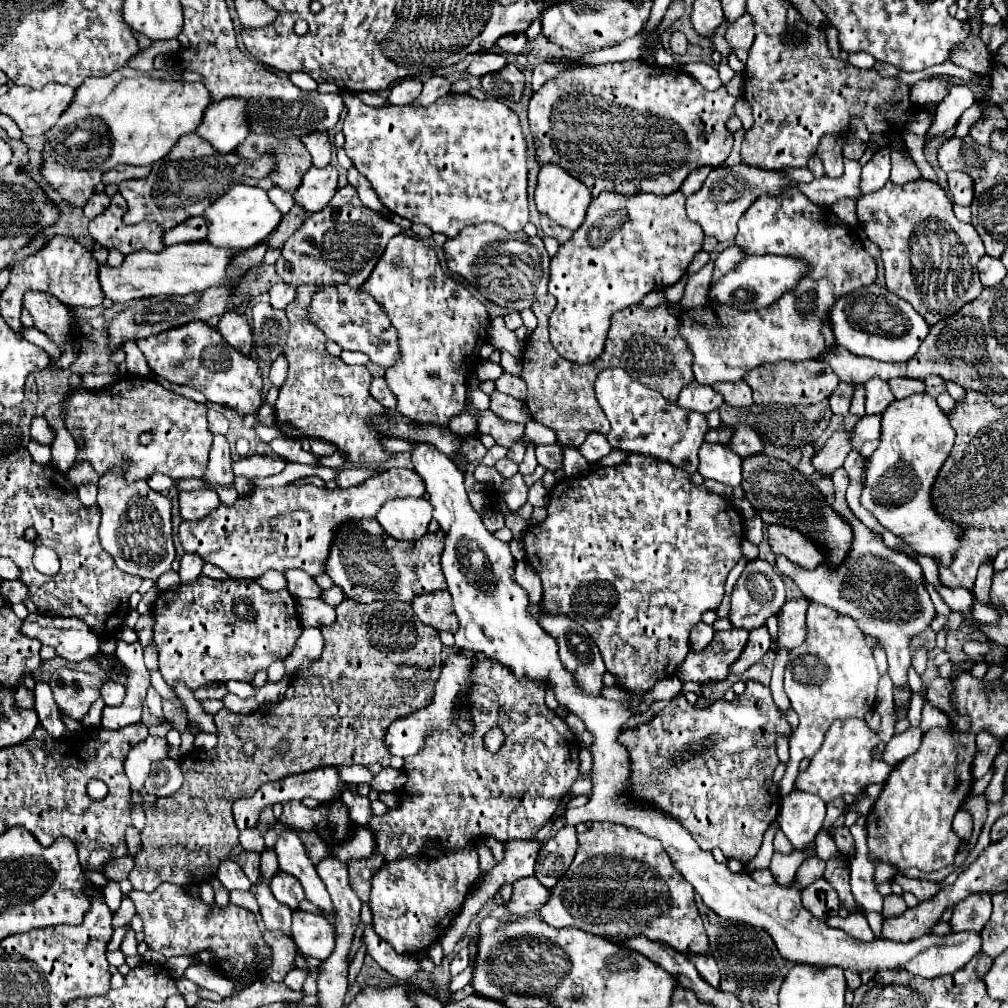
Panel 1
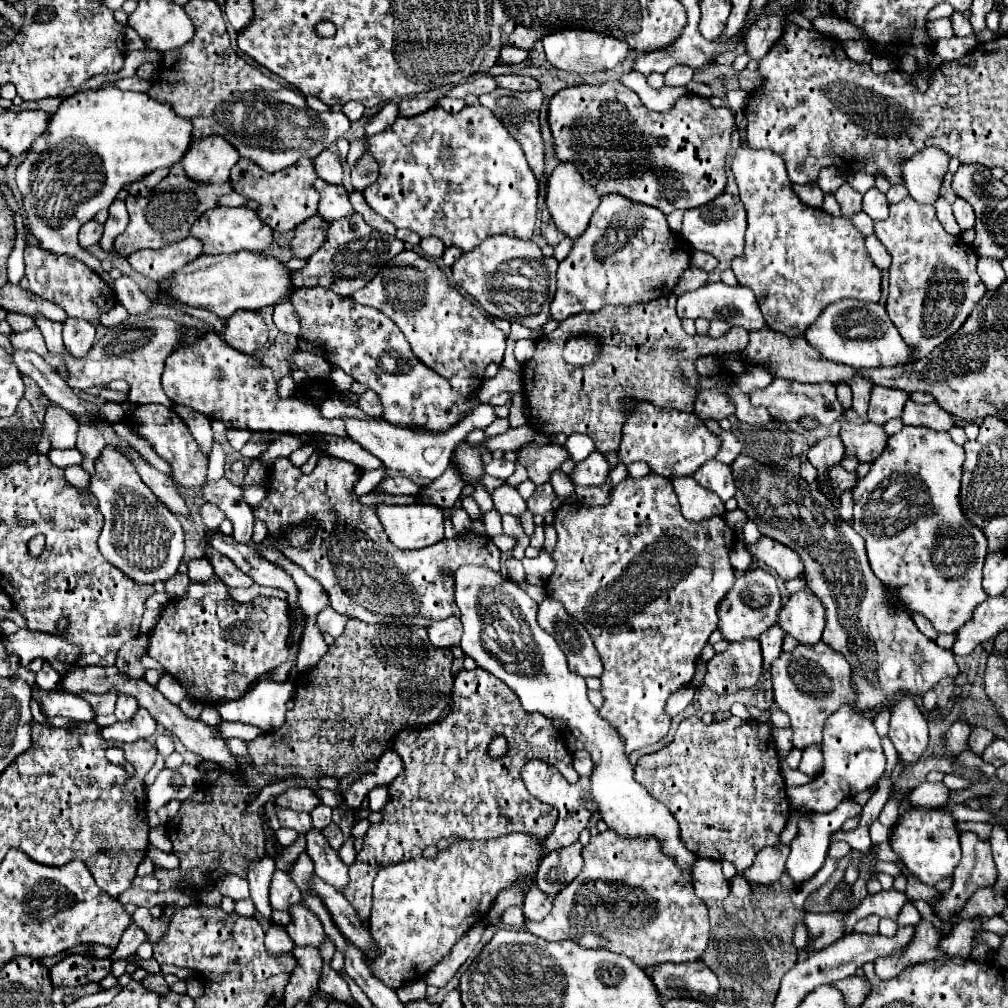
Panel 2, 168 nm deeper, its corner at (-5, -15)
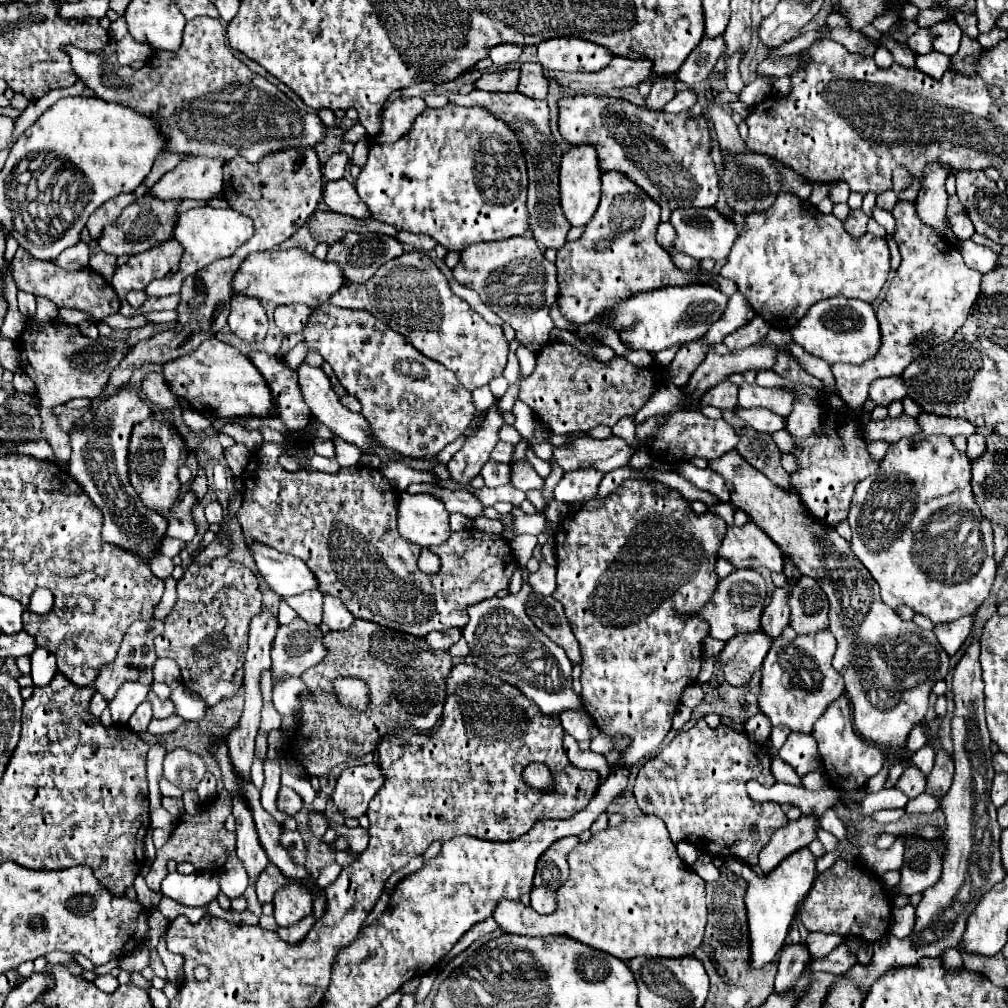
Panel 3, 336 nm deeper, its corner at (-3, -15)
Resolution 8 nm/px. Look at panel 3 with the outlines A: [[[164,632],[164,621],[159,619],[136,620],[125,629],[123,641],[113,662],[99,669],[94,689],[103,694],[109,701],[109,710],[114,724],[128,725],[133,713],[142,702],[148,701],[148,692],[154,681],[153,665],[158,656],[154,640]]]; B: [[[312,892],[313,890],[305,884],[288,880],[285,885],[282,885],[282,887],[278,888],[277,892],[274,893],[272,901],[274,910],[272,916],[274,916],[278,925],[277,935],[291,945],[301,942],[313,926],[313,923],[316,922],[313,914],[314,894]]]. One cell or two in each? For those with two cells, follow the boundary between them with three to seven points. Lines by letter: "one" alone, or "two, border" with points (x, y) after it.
A: two, border (149, 687), (137, 681), (125, 681), (109, 701)
B: two, border (312, 913), (305, 915), (295, 923), (278, 927)

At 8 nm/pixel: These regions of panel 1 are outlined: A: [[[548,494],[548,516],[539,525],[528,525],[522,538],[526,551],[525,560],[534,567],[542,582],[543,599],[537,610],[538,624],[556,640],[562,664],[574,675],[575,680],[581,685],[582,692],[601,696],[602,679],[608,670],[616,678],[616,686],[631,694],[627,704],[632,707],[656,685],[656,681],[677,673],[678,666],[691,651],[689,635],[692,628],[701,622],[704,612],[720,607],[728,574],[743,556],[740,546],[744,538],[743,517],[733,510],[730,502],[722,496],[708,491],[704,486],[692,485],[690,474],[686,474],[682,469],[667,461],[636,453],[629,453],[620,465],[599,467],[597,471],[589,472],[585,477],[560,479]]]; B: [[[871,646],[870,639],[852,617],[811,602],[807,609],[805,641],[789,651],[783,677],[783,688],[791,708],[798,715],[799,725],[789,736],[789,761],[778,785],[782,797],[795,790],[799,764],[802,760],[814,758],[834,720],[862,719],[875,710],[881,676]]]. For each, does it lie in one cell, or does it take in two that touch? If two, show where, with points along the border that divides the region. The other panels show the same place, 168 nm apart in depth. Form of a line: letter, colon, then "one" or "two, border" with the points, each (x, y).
A: two, border (538, 609), (566, 615), (575, 620), (591, 636), (606, 669)
B: one

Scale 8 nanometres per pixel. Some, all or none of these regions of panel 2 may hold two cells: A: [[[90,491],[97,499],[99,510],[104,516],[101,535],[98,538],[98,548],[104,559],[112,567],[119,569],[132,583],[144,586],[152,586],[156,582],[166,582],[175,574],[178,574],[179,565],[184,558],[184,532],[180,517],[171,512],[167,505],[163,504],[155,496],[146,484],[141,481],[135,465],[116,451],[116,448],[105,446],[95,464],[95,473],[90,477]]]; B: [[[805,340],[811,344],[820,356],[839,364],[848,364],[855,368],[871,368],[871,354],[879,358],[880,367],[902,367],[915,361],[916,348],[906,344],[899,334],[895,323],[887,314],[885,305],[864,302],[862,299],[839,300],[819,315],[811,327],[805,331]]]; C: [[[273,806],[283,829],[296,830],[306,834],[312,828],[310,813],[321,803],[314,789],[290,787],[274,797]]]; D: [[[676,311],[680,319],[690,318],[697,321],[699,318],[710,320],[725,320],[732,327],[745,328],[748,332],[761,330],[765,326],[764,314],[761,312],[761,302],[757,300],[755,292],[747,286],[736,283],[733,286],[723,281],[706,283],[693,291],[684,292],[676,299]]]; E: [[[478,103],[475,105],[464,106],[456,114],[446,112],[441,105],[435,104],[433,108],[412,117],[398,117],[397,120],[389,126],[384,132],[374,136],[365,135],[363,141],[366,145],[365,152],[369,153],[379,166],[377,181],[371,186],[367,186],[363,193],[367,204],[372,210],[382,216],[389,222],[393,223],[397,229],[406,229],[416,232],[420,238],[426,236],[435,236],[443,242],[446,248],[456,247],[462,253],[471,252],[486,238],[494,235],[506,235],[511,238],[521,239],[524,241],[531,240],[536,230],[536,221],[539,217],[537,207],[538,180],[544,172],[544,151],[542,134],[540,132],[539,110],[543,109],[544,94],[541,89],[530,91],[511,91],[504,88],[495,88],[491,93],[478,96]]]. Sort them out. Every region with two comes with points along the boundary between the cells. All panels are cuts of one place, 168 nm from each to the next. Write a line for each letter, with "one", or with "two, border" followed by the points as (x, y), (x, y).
A: one
B: one
C: two, border (276, 811), (279, 809), (293, 809), (309, 813)
D: one
E: two, border (478, 103), (489, 109), (521, 144), (530, 169), (539, 178)

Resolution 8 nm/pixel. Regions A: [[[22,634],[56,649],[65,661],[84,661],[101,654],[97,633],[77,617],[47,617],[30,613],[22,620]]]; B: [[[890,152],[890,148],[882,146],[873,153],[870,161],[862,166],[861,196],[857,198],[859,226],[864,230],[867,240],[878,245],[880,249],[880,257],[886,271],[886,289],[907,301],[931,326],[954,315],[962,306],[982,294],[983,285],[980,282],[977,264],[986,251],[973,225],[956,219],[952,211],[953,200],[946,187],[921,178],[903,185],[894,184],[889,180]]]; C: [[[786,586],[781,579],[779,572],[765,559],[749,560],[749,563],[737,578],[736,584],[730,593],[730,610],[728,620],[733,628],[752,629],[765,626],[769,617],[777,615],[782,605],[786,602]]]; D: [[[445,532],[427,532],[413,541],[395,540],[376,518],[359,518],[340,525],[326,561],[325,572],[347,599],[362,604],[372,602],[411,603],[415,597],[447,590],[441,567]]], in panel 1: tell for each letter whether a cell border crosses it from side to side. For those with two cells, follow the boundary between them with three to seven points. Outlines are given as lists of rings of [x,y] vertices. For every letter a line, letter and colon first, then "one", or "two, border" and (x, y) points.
A: one
B: two, border (888, 179), (878, 190), (861, 196)
C: one
D: one

